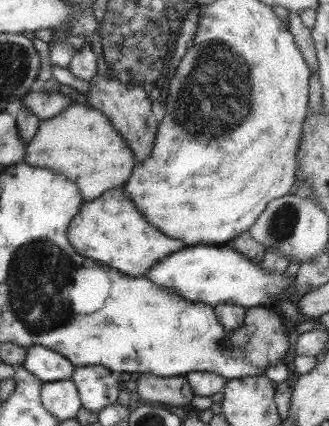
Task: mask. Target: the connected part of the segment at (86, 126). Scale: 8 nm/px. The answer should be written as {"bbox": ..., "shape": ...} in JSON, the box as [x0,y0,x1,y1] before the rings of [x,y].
{"bbox":[24,104,137,203],"shape":[[[82,104],[70,105],[62,113],[50,119],[41,120],[36,136],[27,143],[26,152],[24,163],[50,169],[65,176],[69,181],[78,185],[85,203],[95,201],[108,189],[124,187],[137,164],[127,141],[120,136],[117,129],[114,129],[110,120],[91,105]]]}

